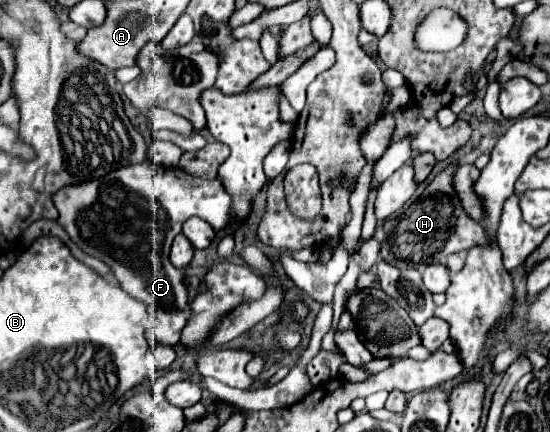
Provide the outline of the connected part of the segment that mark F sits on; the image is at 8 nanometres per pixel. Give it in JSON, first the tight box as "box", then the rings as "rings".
{"box":[54,160,232,346],"rings":[[[148,160],[142,164],[128,164],[112,170],[104,178],[86,180],[82,184],[68,184],[60,188],[54,196],[54,206],[60,212],[58,224],[68,232],[72,242],[86,254],[106,262],[114,276],[118,278],[124,292],[148,306],[148,314],[154,318],[154,332],[162,344],[174,346],[180,342],[180,332],[192,316],[188,302],[188,288],[184,284],[186,272],[174,268],[168,260],[170,244],[176,234],[182,232],[182,224],[198,216],[206,220],[216,232],[232,226],[232,196],[226,192],[224,184],[216,180],[202,180],[190,176],[182,168],[156,168]]]}

